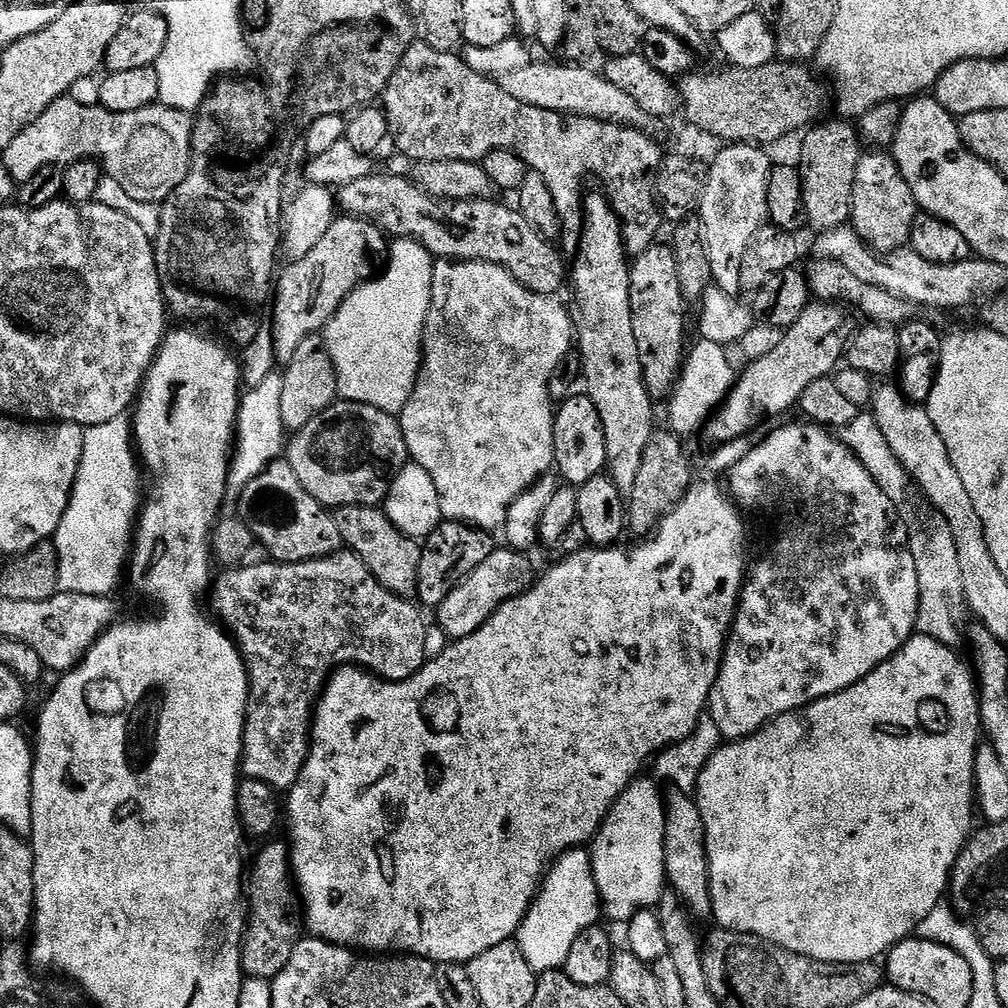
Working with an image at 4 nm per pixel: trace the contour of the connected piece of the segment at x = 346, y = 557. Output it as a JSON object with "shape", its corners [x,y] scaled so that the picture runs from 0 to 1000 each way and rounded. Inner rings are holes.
{"shape":[[[349,546],[330,548],[328,552],[320,552],[314,556],[305,556],[295,560],[263,558],[247,563],[230,562],[222,565],[219,571],[217,568],[213,572],[208,583],[208,591],[209,587],[210,603],[214,606],[215,611],[213,611],[213,614],[225,624],[237,644],[238,653],[241,656],[241,663],[246,674],[246,711],[242,714],[242,734],[241,742],[238,745],[238,761],[245,773],[264,776],[278,788],[289,784],[302,762],[302,753],[306,750],[306,739],[308,737],[308,719],[312,713],[312,699],[330,665],[338,661],[352,661],[364,665],[378,676],[392,677],[407,674],[423,658],[421,646],[425,643],[425,627],[421,624],[420,613],[417,612],[418,604],[412,598],[409,600],[410,596],[408,594],[392,591],[389,587],[383,586],[371,573],[368,565],[361,561],[361,557]]]}

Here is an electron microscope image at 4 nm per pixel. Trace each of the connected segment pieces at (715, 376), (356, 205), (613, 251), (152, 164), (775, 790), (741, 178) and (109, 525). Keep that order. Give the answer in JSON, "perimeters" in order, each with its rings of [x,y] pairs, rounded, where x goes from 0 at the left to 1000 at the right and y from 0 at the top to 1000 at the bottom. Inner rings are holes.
{"perimeters":[[[[697,336],[684,346],[677,362],[676,371],[664,396],[664,426],[677,435],[688,430],[701,420],[702,414],[717,400],[732,376],[730,366],[724,361],[717,343]]],[[[376,173],[357,177],[355,181],[336,184],[335,187],[335,206],[338,211],[344,212],[346,215],[357,215],[360,218],[364,218],[366,221],[372,222],[373,225],[386,235],[414,238],[419,244],[423,244],[423,248],[428,250],[430,255],[438,258],[455,258],[457,260],[462,258],[477,258],[483,262],[496,262],[518,283],[518,285],[524,286],[528,290],[533,290],[539,294],[552,294],[553,291],[555,291],[555,286],[560,282],[559,256],[561,257],[561,255],[554,249],[553,243],[540,238],[531,230],[530,227],[527,227],[521,217],[518,216],[518,212],[514,210],[511,205],[506,204],[506,206],[503,206],[500,202],[487,202],[488,200],[489,199],[484,196],[479,198],[433,198],[430,194],[424,194],[417,187],[413,186],[412,182],[410,182],[408,178],[400,179],[397,175],[376,175]]],[[[582,193],[579,199],[579,224],[575,236],[575,248],[570,251],[571,281],[576,304],[576,324],[571,328],[572,334],[579,335],[581,359],[577,362],[577,373],[585,373],[585,383],[581,391],[589,391],[588,399],[597,405],[595,417],[601,417],[603,426],[599,428],[601,442],[605,442],[606,454],[602,460],[609,460],[607,476],[617,486],[625,486],[633,475],[633,465],[637,462],[637,446],[645,438],[649,428],[647,422],[647,404],[649,398],[639,382],[639,368],[633,351],[633,341],[629,339],[629,321],[625,308],[625,255],[619,247],[617,218],[610,211],[604,199],[598,194]]],[[[72,97],[56,99],[36,118],[10,145],[2,152],[3,166],[7,167],[13,179],[28,180],[38,174],[44,167],[68,165],[79,160],[94,160],[101,168],[102,174],[112,179],[129,194],[133,200],[160,203],[167,193],[185,177],[189,165],[190,133],[192,119],[186,111],[164,107],[156,101],[147,107],[133,109],[129,113],[106,111],[103,107],[87,103],[78,103]]],[[[916,629],[906,630],[904,635],[898,637],[895,642],[879,657],[875,657],[859,673],[855,673],[847,681],[835,685],[826,690],[820,690],[810,694],[800,702],[793,702],[790,706],[776,708],[771,714],[765,714],[759,722],[754,722],[748,729],[741,730],[739,734],[728,734],[719,737],[704,753],[696,764],[688,783],[688,795],[695,808],[696,819],[698,820],[698,839],[702,849],[703,861],[703,891],[706,892],[706,909],[711,913],[713,920],[720,925],[735,925],[756,931],[773,940],[784,942],[793,948],[799,948],[805,952],[811,952],[816,956],[836,956],[848,958],[868,953],[884,944],[888,937],[895,936],[908,926],[910,919],[915,915],[927,899],[935,895],[936,887],[942,877],[944,860],[952,849],[952,844],[959,837],[962,826],[965,824],[964,806],[966,810],[966,756],[968,755],[968,743],[974,734],[972,717],[972,688],[969,682],[969,672],[962,662],[961,656],[952,652],[951,646],[945,645],[938,639],[925,631]]],[[[728,143],[721,144],[718,149],[714,150],[712,155],[703,162],[702,177],[700,179],[700,185],[698,191],[696,191],[694,205],[692,212],[695,212],[694,218],[698,226],[698,242],[702,247],[702,259],[705,260],[705,272],[707,283],[711,285],[714,289],[720,291],[721,293],[731,295],[734,289],[734,265],[736,264],[736,256],[738,255],[738,249],[744,244],[744,240],[748,236],[748,232],[752,232],[754,226],[759,225],[760,219],[762,218],[762,175],[766,171],[768,163],[767,160],[762,160],[762,155],[757,146],[747,145],[745,143]]],[[[123,419],[92,421],[84,428],[83,445],[79,450],[75,476],[71,480],[71,491],[67,493],[67,504],[62,510],[54,533],[54,555],[56,567],[60,571],[59,586],[110,592],[111,586],[118,581],[119,570],[125,567],[125,557],[133,536],[133,517],[137,512],[135,487],[139,484],[139,472],[135,469],[135,460],[137,464],[137,456],[133,451],[133,433],[128,422],[126,425]]]]}

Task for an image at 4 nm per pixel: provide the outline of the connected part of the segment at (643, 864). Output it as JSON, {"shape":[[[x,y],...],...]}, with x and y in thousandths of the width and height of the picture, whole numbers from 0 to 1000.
{"shape":[[[632,772],[595,816],[585,837],[587,866],[600,910],[623,915],[632,905],[652,900],[661,881],[658,851],[660,791],[647,774]]]}

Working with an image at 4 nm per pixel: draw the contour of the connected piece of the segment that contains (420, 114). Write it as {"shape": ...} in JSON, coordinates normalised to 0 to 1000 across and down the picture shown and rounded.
{"shape":[[[411,42],[403,50],[403,54],[398,58],[395,69],[391,69],[391,73],[387,77],[387,81],[383,85],[379,96],[379,108],[381,110],[382,116],[385,119],[385,129],[387,132],[388,142],[391,141],[394,149],[403,157],[409,159],[408,162],[423,162],[423,161],[440,161],[440,160],[470,160],[476,161],[481,155],[486,153],[488,150],[494,149],[505,149],[510,151],[517,160],[524,166],[527,170],[533,171],[539,175],[542,185],[544,185],[544,189],[548,193],[548,198],[552,196],[552,190],[571,190],[571,194],[581,192],[581,185],[579,184],[579,179],[583,179],[588,176],[589,167],[575,167],[573,165],[573,159],[571,159],[571,151],[575,149],[577,145],[577,139],[480,139],[480,131],[476,131],[476,127],[480,127],[480,91],[488,91],[491,82],[488,81],[476,81],[473,82],[470,87],[466,88],[464,95],[462,92],[456,88],[456,79],[460,83],[473,82],[474,76],[463,63],[460,63],[459,59],[455,55],[449,54],[447,52],[436,52],[435,50],[428,49],[427,46],[420,44],[418,42]]]}

